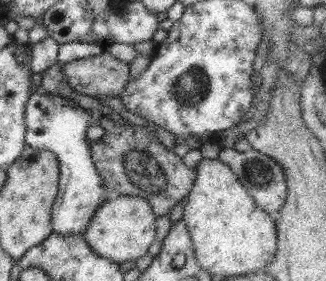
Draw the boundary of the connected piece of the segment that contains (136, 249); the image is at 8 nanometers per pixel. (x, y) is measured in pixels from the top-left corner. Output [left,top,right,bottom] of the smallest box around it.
[84,196,156,263]

